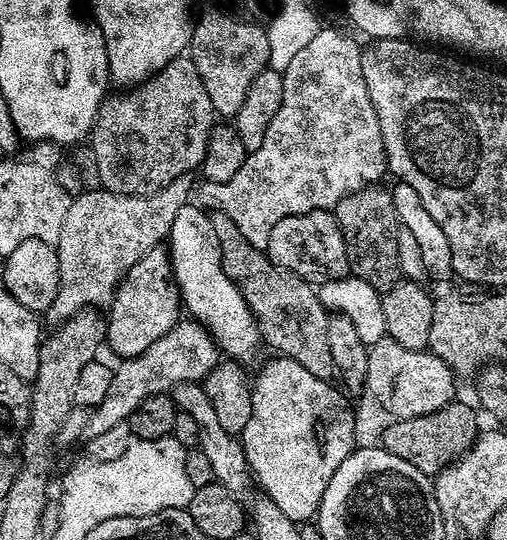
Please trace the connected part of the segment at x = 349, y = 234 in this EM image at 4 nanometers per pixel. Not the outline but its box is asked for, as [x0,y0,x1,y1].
[333,184,401,292]

